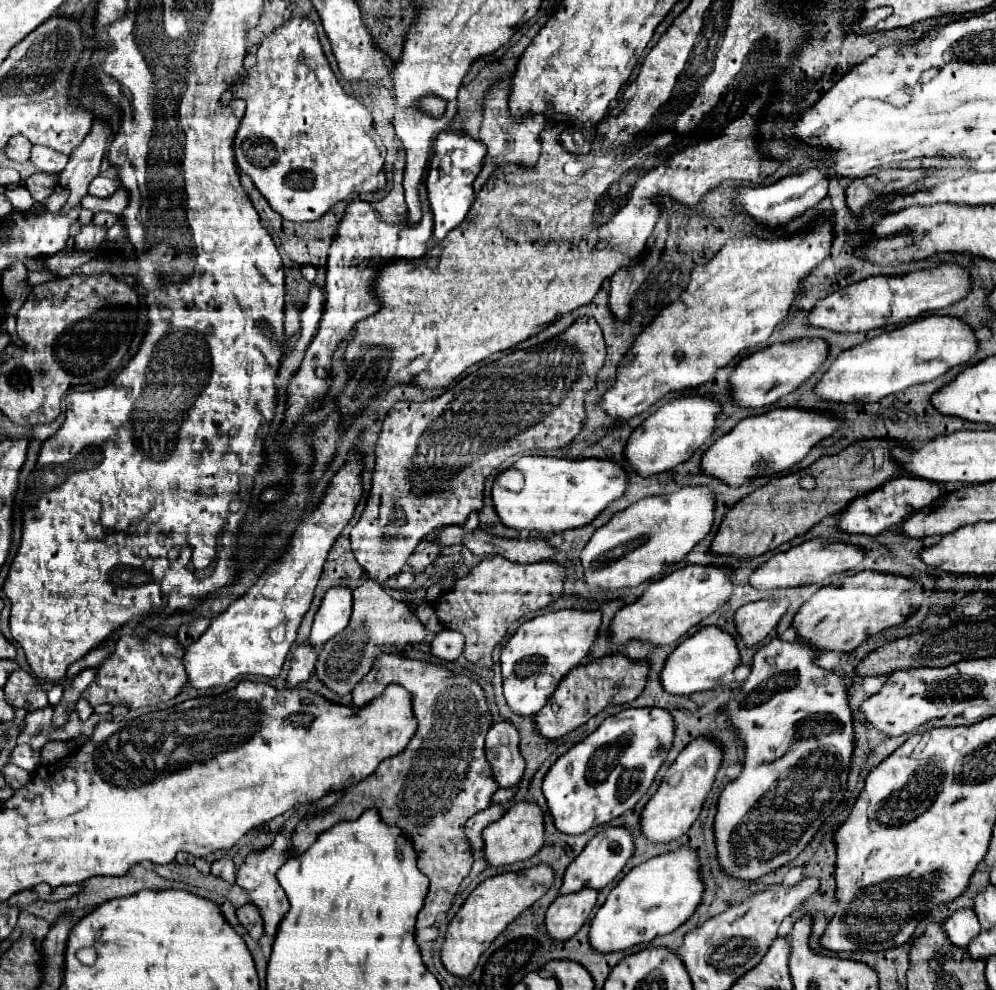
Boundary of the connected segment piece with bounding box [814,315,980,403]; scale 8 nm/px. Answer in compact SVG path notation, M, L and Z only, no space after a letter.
M928 315L842 351L818 381L814 393L828 401L876 403L886 395L934 381L954 367L972 363L978 351L980 341L966 321L948 315Z

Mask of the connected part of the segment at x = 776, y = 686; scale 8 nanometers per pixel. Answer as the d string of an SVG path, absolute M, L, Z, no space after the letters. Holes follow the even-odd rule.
M772 639L756 651L752 673L742 683L742 695L724 707L746 745L742 773L724 787L714 823L718 861L724 873L732 877L754 881L796 859L844 799L856 749L848 693L854 681L848 675L822 669L818 665L818 655L820 651L806 641ZM768 657L776 663L768 665Z

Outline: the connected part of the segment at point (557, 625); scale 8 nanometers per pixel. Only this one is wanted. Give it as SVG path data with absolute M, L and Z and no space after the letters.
M560 609L534 617L518 627L514 637L502 647L504 695L510 709L518 715L536 715L556 691L564 675L578 667L598 639L602 623L600 611Z

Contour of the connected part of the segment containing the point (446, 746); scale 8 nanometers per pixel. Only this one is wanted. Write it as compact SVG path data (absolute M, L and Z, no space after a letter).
M382 653L368 675L352 689L352 703L358 707L366 705L378 697L388 683L400 683L412 693L412 705L418 719L416 735L410 739L402 755L382 761L368 779L348 787L342 803L336 803L310 821L302 821L292 835L292 853L298 855L300 851L306 851L316 837L334 823L358 819L366 809L376 807L386 823L398 825L414 839L420 853L418 867L430 879L426 907L418 913L416 923L416 929L422 929L434 925L436 917L450 909L462 879L470 873L474 857L464 825L474 813L492 803L492 795L500 787L484 751L492 713L486 703L486 693L476 681L460 685L446 667L410 659L406 653Z

